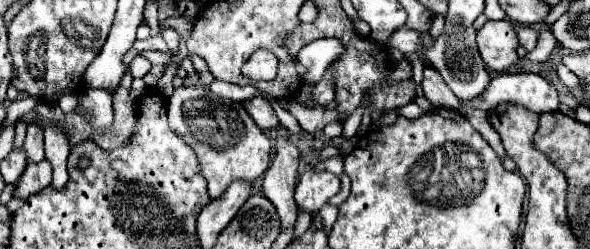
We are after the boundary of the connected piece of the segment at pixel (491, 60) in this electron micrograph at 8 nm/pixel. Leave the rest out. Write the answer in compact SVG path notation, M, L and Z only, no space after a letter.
M488 21L478 31L478 49L484 63L494 71L506 71L518 61L518 37L512 21Z

